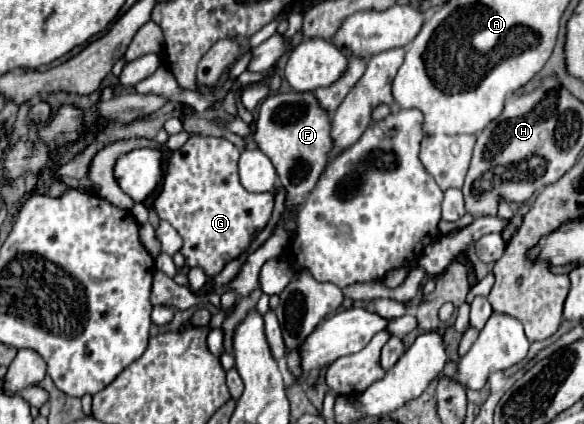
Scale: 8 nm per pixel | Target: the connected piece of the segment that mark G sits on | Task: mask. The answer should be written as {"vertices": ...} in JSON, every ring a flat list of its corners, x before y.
{"vertices":[[190,136,180,150,172,152,166,166,162,190,154,200,158,216,162,220,168,220,184,238,182,254,186,256,186,266,190,268,200,266,204,268,206,276,216,276,232,260,232,248,246,248,246,242,252,242,260,232,260,228,268,224,274,208,272,192,250,194,242,188,238,180,238,158,240,158,240,150,224,138]]}

